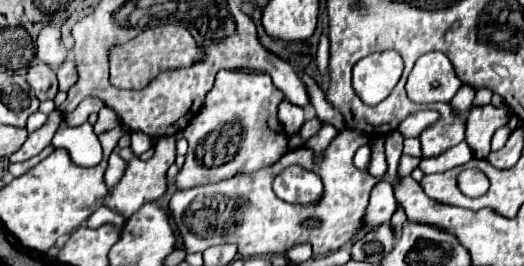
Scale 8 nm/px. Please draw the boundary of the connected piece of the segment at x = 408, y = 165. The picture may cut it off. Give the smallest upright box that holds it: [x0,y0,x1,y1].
[397,156,421,178]

